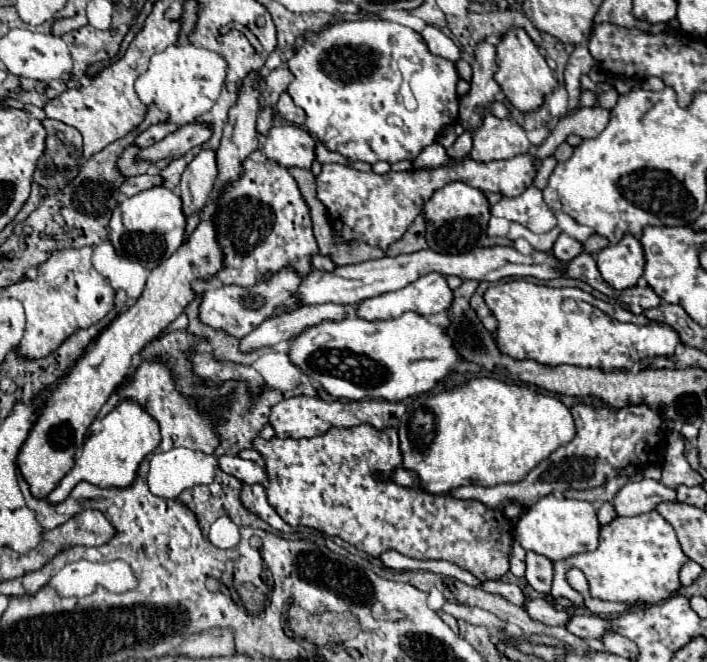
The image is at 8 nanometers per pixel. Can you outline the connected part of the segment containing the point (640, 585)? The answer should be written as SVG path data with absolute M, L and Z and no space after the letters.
M652 510L642 516L616 516L610 524L600 530L600 544L592 552L576 554L566 560L554 562L554 596L552 598L570 598L574 604L584 606L584 598L570 588L564 572L572 566L580 568L590 584L590 596L612 602L642 602L656 604L670 598L678 592L678 572L688 562L688 556L682 552L676 532L662 516Z

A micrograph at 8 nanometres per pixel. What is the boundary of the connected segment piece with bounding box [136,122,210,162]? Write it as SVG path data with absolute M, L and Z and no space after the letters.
M186 124L182 128L178 128L176 132L168 134L164 140L142 148L136 156L136 160L146 160L146 162L158 162L162 158L180 158L184 156L190 148L204 144L210 138L210 128L206 128L206 124Z

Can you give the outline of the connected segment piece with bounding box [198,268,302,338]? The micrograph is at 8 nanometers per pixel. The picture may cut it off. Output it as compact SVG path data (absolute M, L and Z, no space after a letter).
M284 268L282 272L278 272L278 276L272 276L270 280L258 282L250 288L220 286L214 292L204 292L198 308L198 318L202 324L214 330L222 330L234 338L242 338L250 334L258 324L262 324L262 320L270 318L270 312L274 312L274 304L282 304L282 300L286 300L286 292L290 292L290 288L298 288L298 280L302 280L302 276L298 276L292 268Z

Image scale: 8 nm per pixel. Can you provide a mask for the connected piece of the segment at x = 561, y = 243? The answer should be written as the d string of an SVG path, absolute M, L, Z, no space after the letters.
M560 234L558 240L554 242L554 248L552 248L552 254L556 260L572 260L574 256L578 256L582 252L582 244L578 240L574 240L572 236L568 234Z

